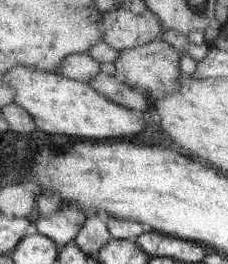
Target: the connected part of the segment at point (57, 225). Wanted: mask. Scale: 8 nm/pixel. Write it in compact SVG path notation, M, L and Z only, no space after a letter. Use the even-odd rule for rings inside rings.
M58 207L55 212L38 211L32 221L40 235L52 239L59 247L73 240L84 223L86 215L76 207Z

